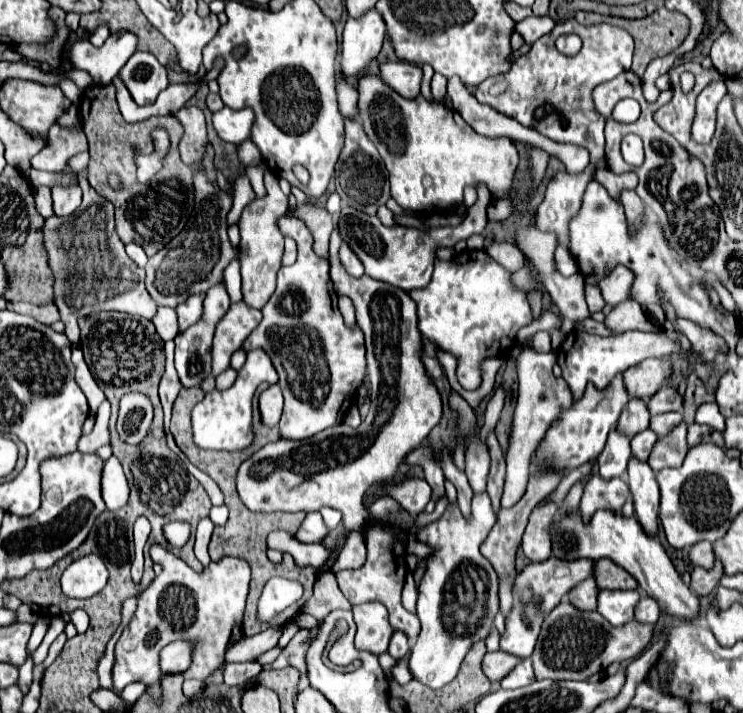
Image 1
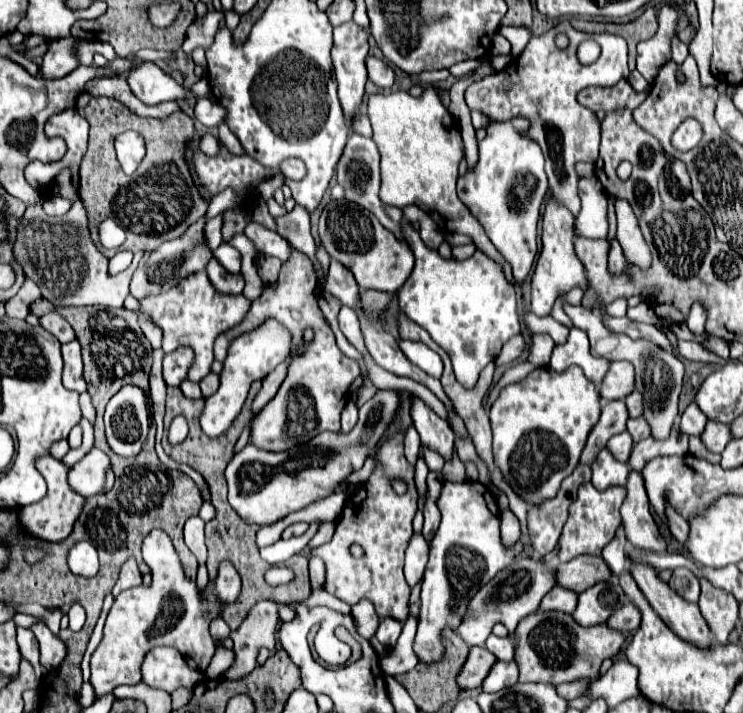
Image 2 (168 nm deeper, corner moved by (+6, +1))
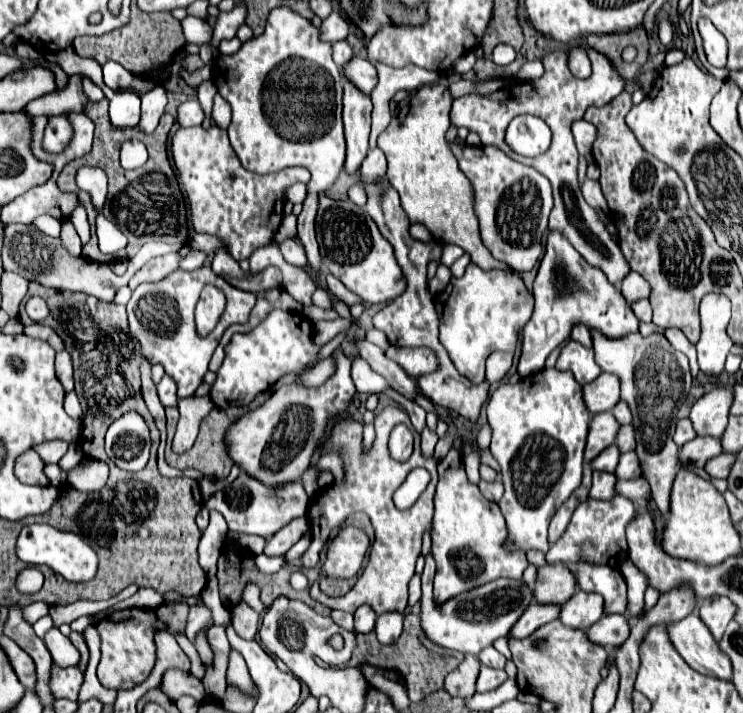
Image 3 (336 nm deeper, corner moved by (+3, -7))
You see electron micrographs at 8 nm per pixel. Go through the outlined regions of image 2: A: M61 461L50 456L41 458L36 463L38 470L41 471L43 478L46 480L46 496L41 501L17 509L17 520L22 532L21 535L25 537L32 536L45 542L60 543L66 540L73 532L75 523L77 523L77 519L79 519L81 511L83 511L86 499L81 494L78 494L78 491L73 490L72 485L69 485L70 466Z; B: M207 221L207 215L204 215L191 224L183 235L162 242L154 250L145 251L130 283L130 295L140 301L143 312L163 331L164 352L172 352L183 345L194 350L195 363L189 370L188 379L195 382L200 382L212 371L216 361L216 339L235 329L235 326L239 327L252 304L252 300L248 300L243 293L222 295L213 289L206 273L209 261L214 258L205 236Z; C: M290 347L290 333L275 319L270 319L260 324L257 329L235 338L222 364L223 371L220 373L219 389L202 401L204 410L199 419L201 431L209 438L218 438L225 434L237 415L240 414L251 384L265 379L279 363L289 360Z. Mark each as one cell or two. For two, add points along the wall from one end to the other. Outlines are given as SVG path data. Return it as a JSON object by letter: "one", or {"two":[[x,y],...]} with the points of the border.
{"A":"one","B":{"two":[[205,271],[195,272],[180,280],[172,288],[144,297],[140,301]]},"C":"one"}

